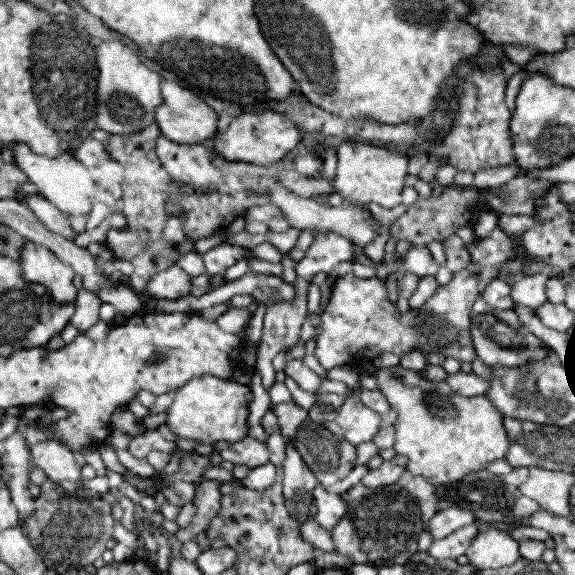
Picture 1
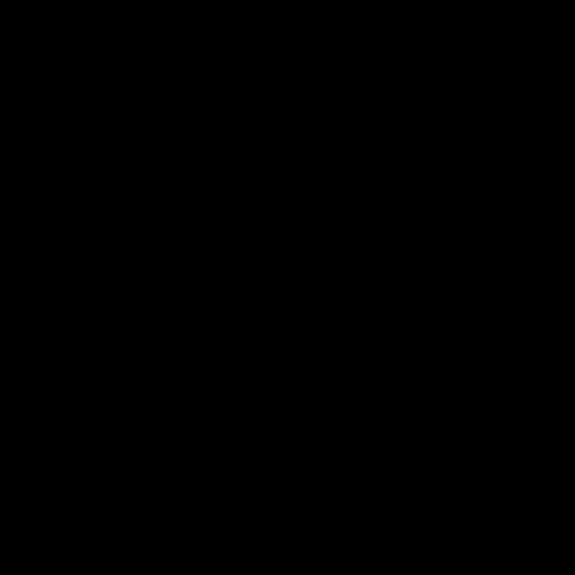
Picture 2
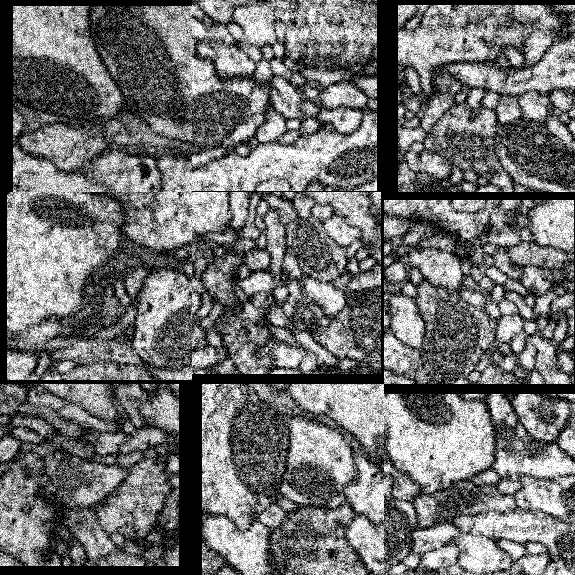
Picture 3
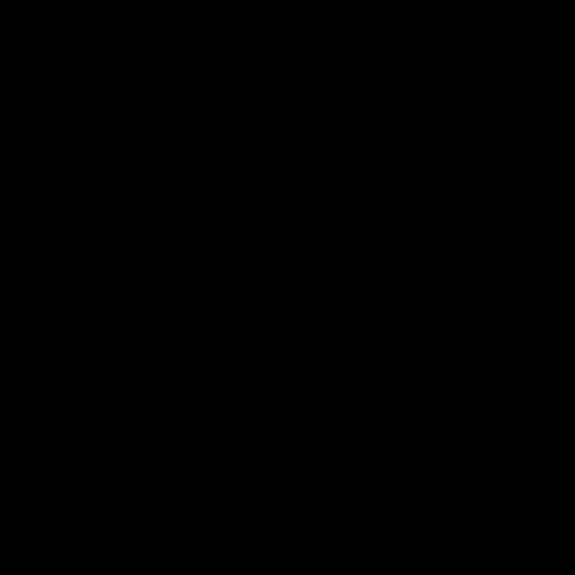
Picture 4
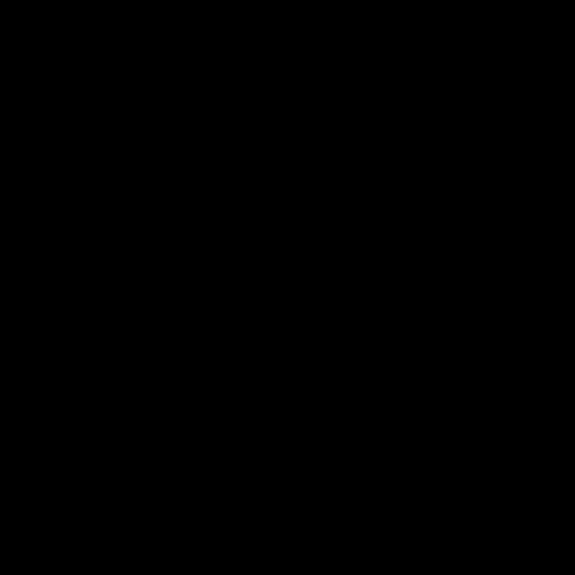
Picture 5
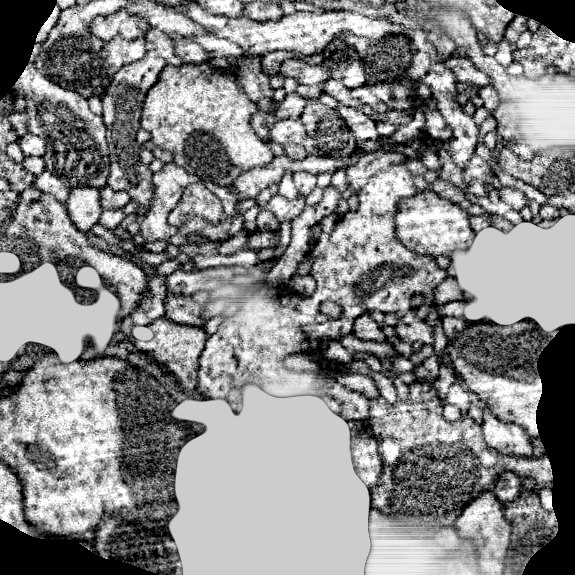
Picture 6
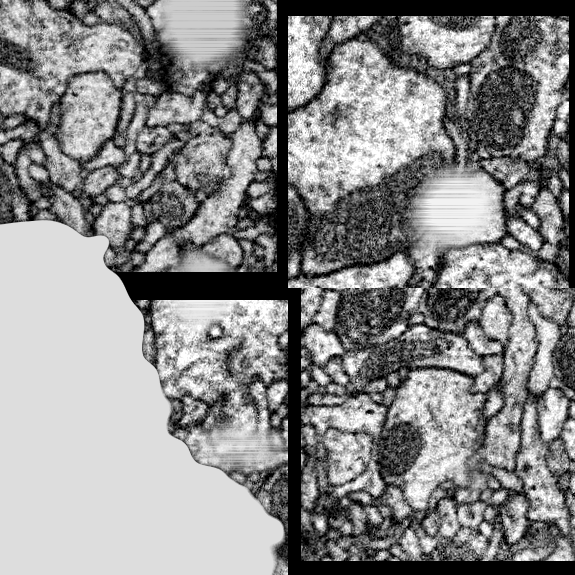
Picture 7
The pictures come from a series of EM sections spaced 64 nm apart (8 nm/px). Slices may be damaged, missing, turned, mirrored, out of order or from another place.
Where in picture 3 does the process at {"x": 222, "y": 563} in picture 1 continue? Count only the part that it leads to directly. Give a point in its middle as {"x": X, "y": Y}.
{"x": 203, "y": 359}

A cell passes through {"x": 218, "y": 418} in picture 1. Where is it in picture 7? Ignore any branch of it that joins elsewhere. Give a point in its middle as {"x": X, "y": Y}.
{"x": 90, "y": 106}

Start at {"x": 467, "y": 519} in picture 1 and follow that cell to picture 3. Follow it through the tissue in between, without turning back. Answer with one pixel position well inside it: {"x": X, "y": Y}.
{"x": 424, "y": 539}

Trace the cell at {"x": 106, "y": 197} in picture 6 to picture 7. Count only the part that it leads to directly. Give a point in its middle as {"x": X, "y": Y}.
{"x": 334, "y": 368}

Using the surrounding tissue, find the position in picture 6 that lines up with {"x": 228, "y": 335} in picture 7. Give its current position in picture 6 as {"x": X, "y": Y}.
{"x": 302, "y": 359}

